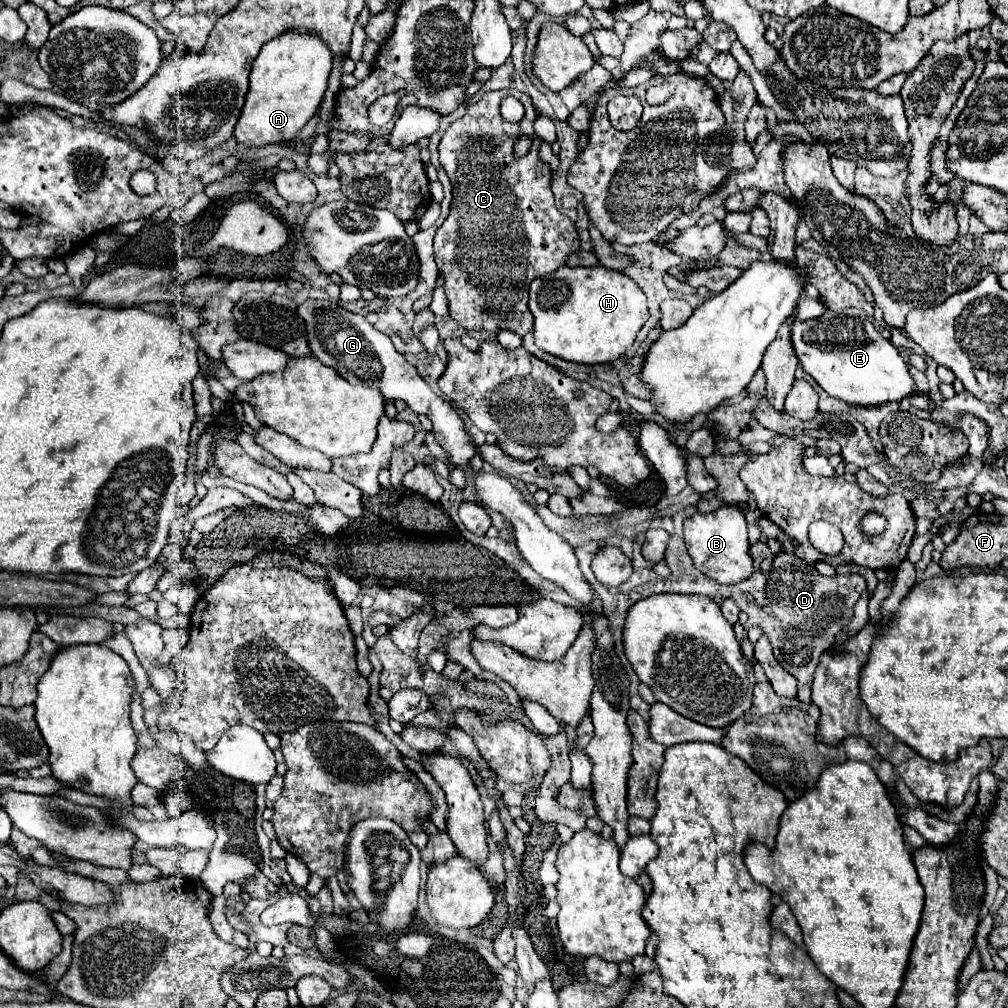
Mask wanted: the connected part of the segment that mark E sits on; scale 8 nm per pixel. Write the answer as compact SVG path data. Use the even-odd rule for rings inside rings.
M851 307L849 311L843 313L833 313L825 311L821 317L811 319L811 321L795 321L793 325L793 347L797 351L797 357L803 365L803 369L835 399L841 399L849 405L859 405L859 407L881 407L885 403L897 403L905 397L913 397L917 393L917 385L909 373L907 361L899 355L897 347L883 337L875 325L867 319L867 313L863 309Z

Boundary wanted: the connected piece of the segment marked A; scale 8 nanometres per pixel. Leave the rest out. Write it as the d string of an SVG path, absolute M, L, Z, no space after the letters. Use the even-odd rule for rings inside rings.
M293 31L265 43L253 63L249 91L233 137L249 147L263 147L269 143L295 139L305 123L317 113L327 89L331 67L333 55L329 55L325 43L321 43L321 39L315 35L301 35L299 31Z

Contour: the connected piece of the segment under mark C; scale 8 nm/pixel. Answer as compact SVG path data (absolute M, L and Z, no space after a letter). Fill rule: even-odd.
M517 89L487 91L475 103L467 105L465 115L449 125L439 143L439 159L453 185L453 203L449 217L435 235L435 261L445 277L449 305L467 305L467 309L461 307L463 311L457 313L459 321L473 321L475 329L483 329L493 337L501 327L521 337L527 335L533 329L533 315L527 307L529 283L563 267L567 257L579 251L575 223L553 203L551 169L539 159L541 139L533 131L535 117L537 113L529 95ZM507 95L517 97L525 107L525 117L519 123L509 123L499 113L499 105ZM519 137L531 139L531 149L523 157L515 157L513 153Z

